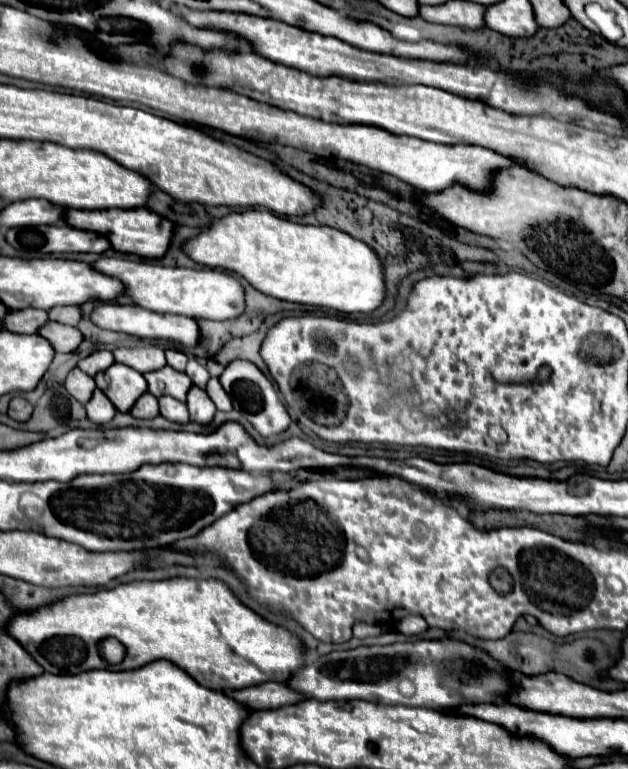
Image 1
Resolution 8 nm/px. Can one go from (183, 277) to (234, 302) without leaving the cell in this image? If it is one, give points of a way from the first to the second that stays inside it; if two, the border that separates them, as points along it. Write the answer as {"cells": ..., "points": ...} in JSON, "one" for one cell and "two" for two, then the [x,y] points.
{"cells":"one","points":[[210,281]]}

